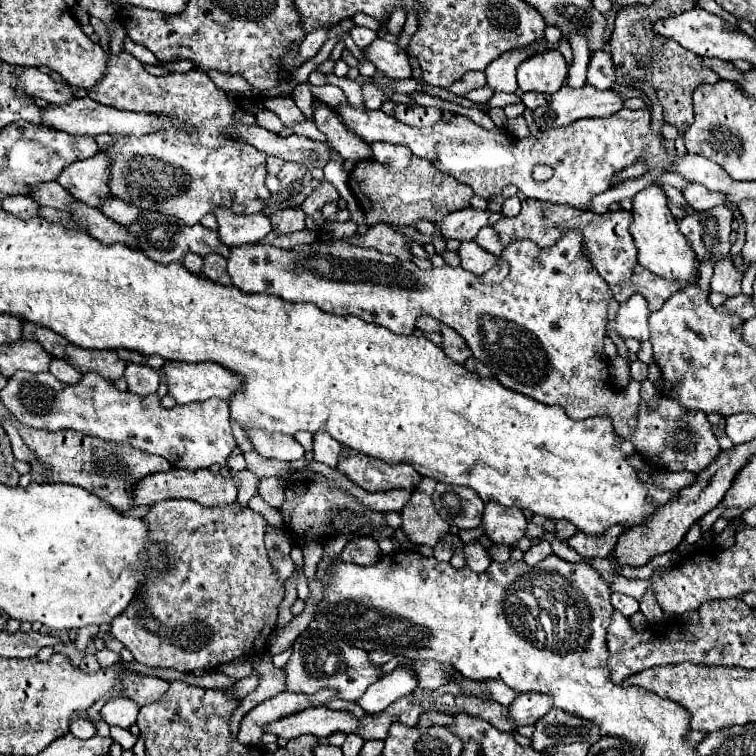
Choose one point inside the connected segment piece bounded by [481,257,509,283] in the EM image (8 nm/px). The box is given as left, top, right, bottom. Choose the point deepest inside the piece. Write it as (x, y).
(497, 273)

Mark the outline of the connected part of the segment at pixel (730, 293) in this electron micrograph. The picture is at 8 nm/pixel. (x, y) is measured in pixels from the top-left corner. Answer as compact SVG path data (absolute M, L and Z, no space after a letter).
M731 257L715 263L715 273L711 277L711 291L723 293L727 297L735 297L741 293L741 277L743 273L735 269Z

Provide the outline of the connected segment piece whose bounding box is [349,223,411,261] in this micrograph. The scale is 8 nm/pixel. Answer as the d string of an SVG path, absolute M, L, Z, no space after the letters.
M377 223L373 227L369 227L369 231L359 237L351 237L349 241L355 241L357 245L365 245L365 247L373 247L381 253L389 253L395 255L401 261L409 261L411 253L409 253L409 239L397 231L393 231L387 223Z

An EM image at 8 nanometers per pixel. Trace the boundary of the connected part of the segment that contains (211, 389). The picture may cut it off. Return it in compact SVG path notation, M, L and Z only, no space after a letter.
M165 361L161 373L167 379L167 393L179 403L207 401L211 397L229 399L239 389L239 379L217 363Z

